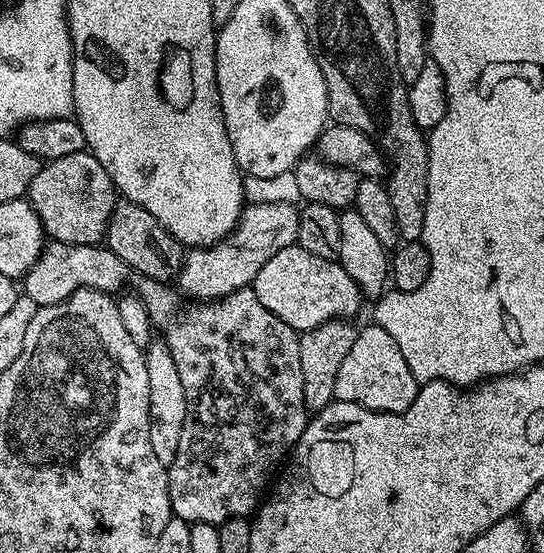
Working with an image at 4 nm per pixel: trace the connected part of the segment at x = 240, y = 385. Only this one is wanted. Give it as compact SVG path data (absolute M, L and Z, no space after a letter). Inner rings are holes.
M142 276L136 277L134 280L136 281L133 286L134 293L138 294L139 299L145 304L152 323L158 329L159 326L163 329L162 341L166 342L169 352L173 356L173 364L181 376L181 388L185 388L185 428L181 428L181 444L177 444L177 456L173 456L173 464L167 467L167 487L169 488L172 515L186 522L204 522L217 527L230 518L247 518L254 515L264 501L277 471L284 465L285 459L291 451L295 449L295 445L299 442L299 437L302 436L309 421L309 411L305 404L305 380L301 376L300 331L289 328L289 324L285 324L285 320L273 316L273 312L269 312L269 308L265 308L265 304L261 304L261 300L257 300L255 291L251 288L238 290L224 298L203 300L198 304L182 306L179 303L180 291L174 285Z

